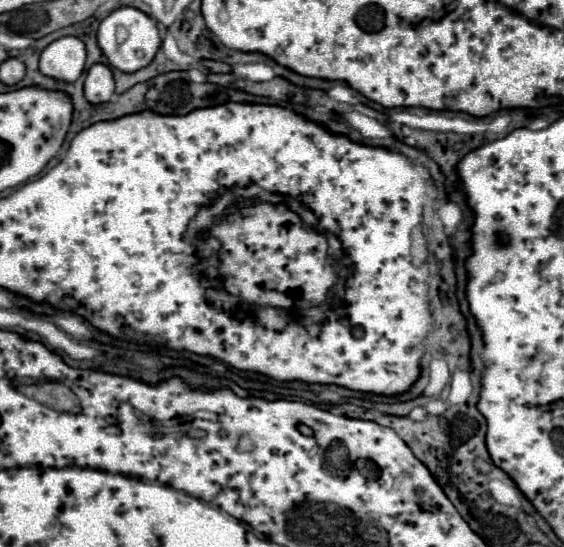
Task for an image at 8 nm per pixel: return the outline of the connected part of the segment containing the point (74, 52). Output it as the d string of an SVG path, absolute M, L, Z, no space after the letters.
M63 36L51 42L39 60L39 70L45 76L75 82L85 68L85 44L75 36Z

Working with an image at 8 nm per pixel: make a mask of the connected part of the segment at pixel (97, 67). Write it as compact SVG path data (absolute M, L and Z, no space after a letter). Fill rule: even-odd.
M93 64L85 78L85 96L91 104L109 102L109 98L115 94L115 82L113 72L107 64Z

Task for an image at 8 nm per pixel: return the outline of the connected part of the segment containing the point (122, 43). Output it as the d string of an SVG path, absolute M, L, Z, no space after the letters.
M121 6L115 12L111 12L99 24L97 40L99 40L101 50L107 56L109 64L119 68L121 72L137 72L139 68L147 66L153 60L153 56L155 56L155 52L157 52L157 48L161 44L155 22L145 12L141 12L141 10L133 8L133 6Z

